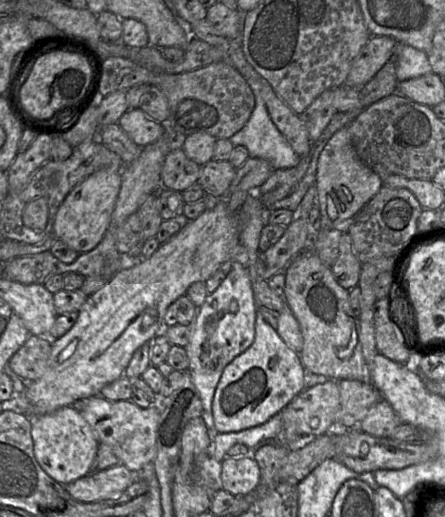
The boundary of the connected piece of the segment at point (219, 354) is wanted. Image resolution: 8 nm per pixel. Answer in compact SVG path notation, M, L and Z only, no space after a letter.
M229 261L227 275L215 292L209 294L199 308L192 325L192 335L186 349L192 382L199 392L203 406L201 418L205 422L211 443L215 430L212 403L216 387L226 366L248 349L255 339L257 303L253 293L253 283L247 269Z

